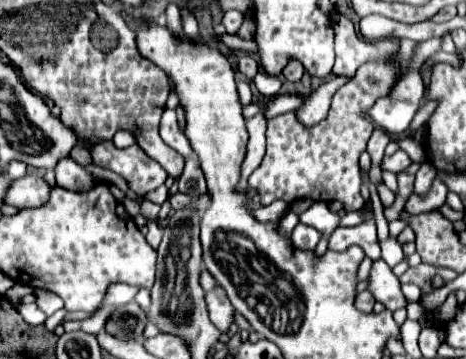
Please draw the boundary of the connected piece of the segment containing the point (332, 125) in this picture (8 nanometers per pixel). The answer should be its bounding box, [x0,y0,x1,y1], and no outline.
[249,39,417,211]

